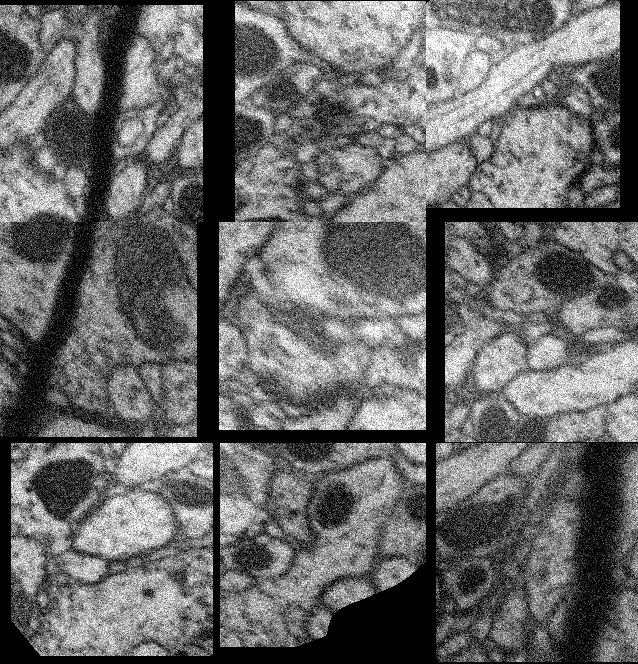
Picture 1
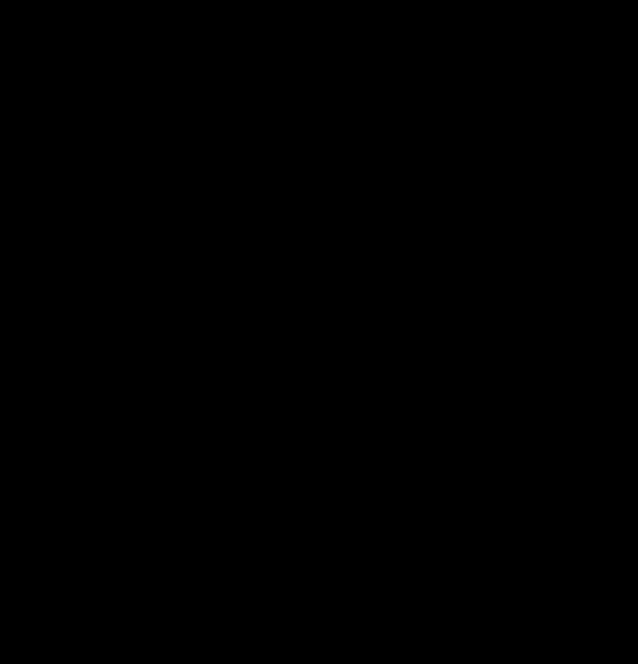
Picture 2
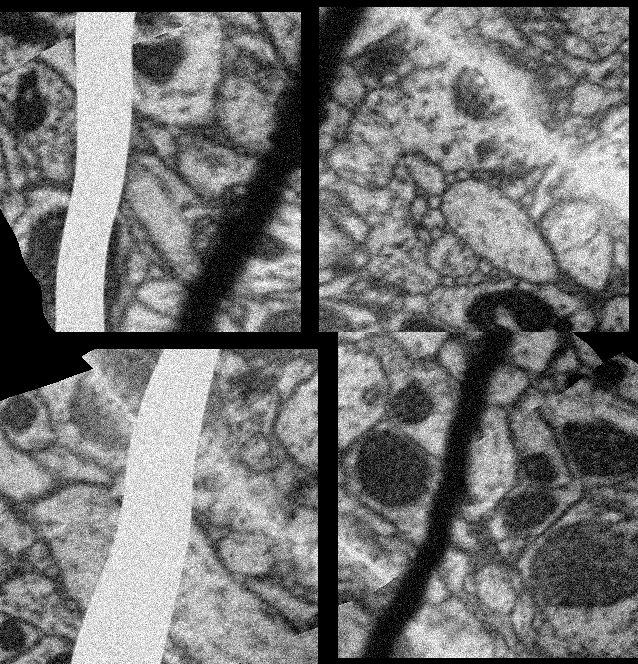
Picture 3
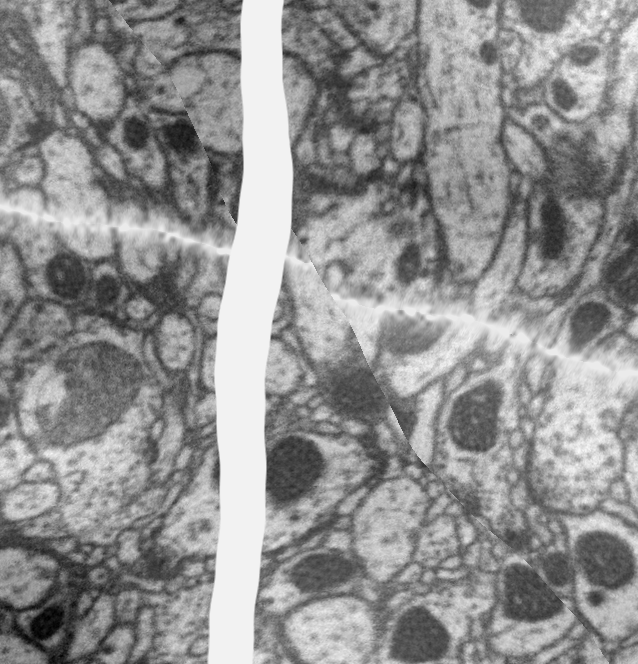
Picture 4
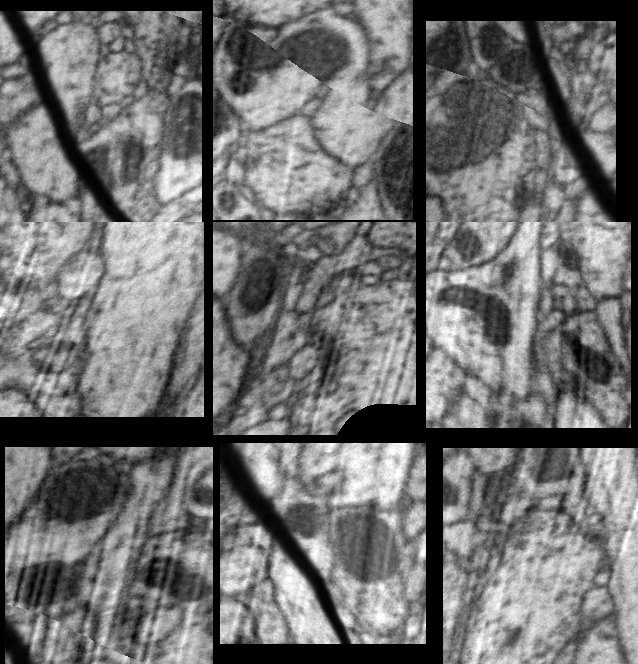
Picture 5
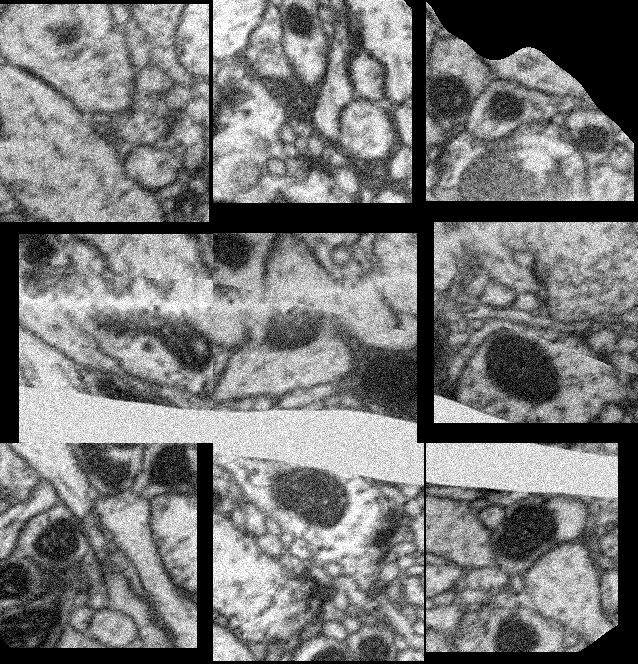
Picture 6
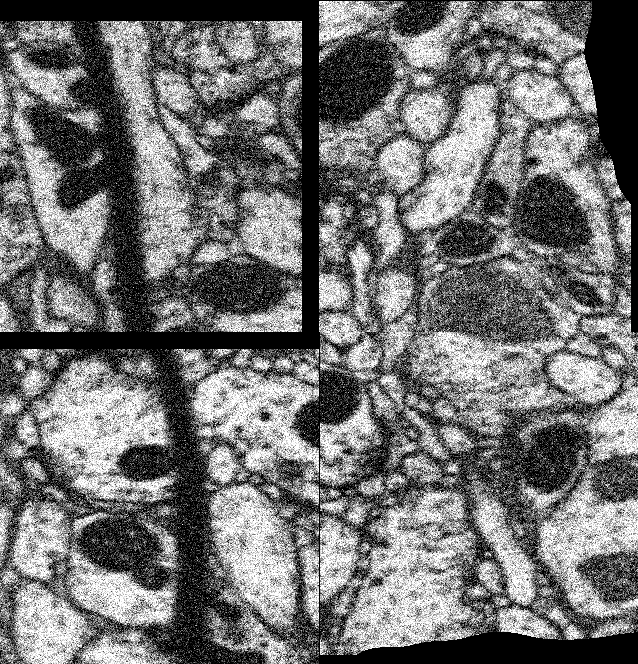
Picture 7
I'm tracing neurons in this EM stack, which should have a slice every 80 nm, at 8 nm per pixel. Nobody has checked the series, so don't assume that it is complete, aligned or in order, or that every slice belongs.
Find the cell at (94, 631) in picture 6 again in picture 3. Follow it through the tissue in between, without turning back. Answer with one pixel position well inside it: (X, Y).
(167, 296)

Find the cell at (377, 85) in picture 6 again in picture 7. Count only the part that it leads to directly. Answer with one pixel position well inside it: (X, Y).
(428, 113)

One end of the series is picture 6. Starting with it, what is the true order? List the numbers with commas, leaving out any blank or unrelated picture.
6, 4, 1, 5, 3, 7

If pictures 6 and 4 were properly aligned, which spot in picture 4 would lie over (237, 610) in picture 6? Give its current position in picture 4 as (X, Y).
(598, 438)

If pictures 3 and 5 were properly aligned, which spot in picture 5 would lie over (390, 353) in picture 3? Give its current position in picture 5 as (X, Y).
(282, 463)

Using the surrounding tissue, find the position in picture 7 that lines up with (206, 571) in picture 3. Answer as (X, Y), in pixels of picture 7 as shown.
(142, 89)

